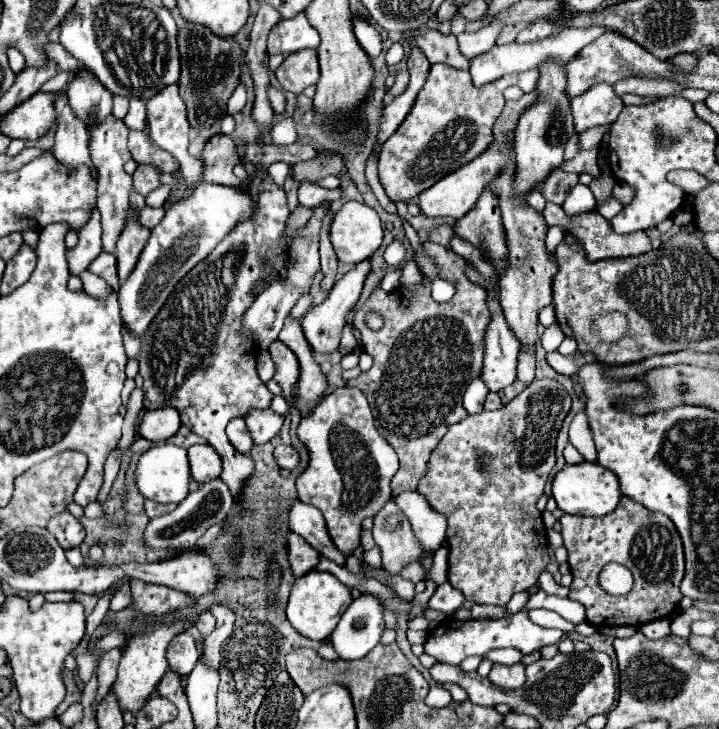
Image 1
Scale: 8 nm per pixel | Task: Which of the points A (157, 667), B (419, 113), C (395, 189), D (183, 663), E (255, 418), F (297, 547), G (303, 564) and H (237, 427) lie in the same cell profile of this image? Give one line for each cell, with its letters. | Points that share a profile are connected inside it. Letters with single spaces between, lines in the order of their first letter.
A
B C
D
E
F G
H

